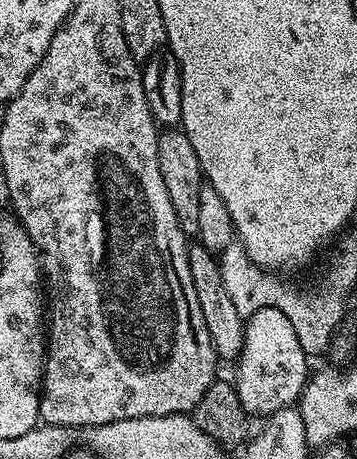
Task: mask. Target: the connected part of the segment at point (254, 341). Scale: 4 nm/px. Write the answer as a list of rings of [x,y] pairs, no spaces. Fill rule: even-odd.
[[[278,309],[255,311],[245,323],[245,342],[241,348],[240,358],[235,365],[237,368],[235,384],[239,403],[243,403],[245,412],[254,418],[265,419],[270,413],[294,406],[306,386],[305,361],[307,362],[307,357],[302,353],[297,337],[290,336],[288,338],[289,357],[269,357],[269,325],[271,328],[277,329],[280,325],[284,326],[285,324],[283,311]]]

